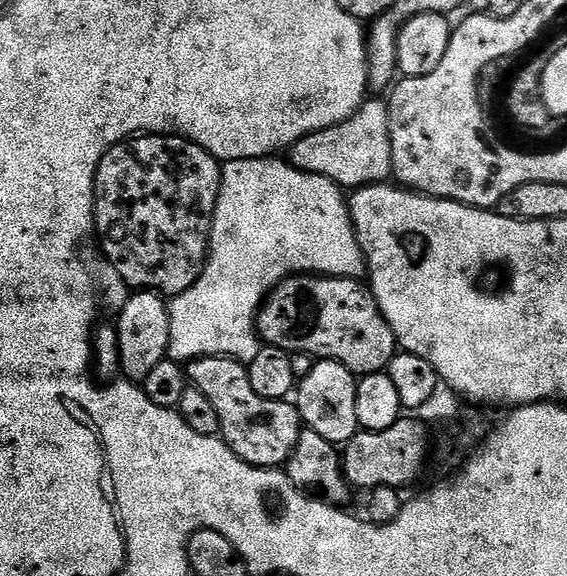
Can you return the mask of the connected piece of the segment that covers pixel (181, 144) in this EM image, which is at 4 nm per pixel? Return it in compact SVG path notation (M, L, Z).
M142 134L137 139L131 138L115 148L109 148L96 170L94 179L94 227L97 239L102 239L101 255L113 266L121 283L131 284L131 289L156 292L166 298L173 298L188 290L202 273L202 265L206 263L206 253L210 251L210 231L216 210L216 198L220 194L220 178L222 164L208 150L198 144L185 140L183 136L168 136L165 134Z

